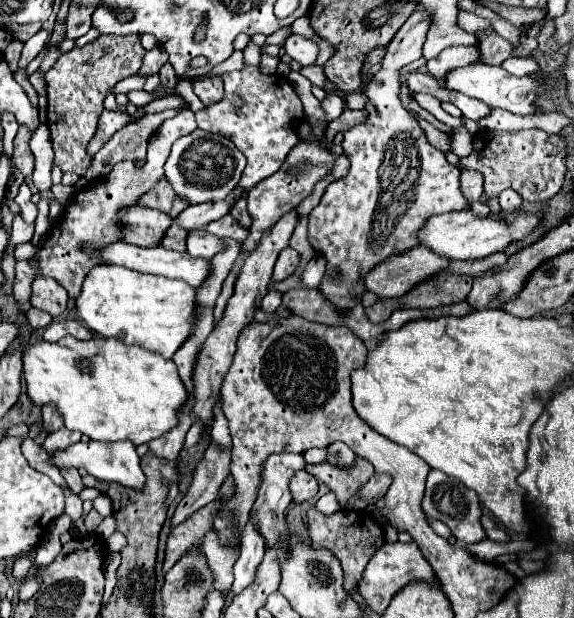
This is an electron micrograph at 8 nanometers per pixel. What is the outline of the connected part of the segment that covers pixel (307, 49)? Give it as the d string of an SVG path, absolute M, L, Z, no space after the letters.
M291 35L287 41L285 41L285 51L287 55L297 61L301 67L307 67L307 65L315 65L317 61L317 43L311 41L311 39L305 39L301 35Z

